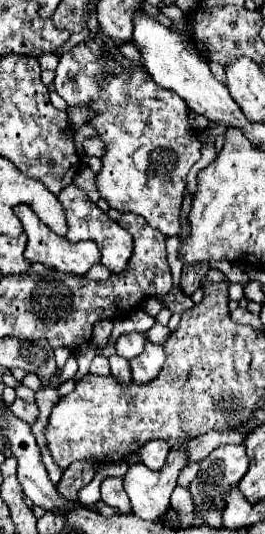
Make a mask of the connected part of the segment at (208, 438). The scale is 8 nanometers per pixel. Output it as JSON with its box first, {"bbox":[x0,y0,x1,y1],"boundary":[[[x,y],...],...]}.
{"bbox":[184,427,248,463],"boundary":[[[242,427],[242,429],[234,429],[234,431],[208,431],[204,435],[198,435],[196,439],[188,441],[186,447],[184,447],[184,453],[188,457],[188,463],[194,463],[194,461],[202,461],[204,457],[210,455],[210,451],[214,451],[216,447],[220,445],[226,445],[226,443],[242,443],[244,437],[248,433],[248,427]]]}

